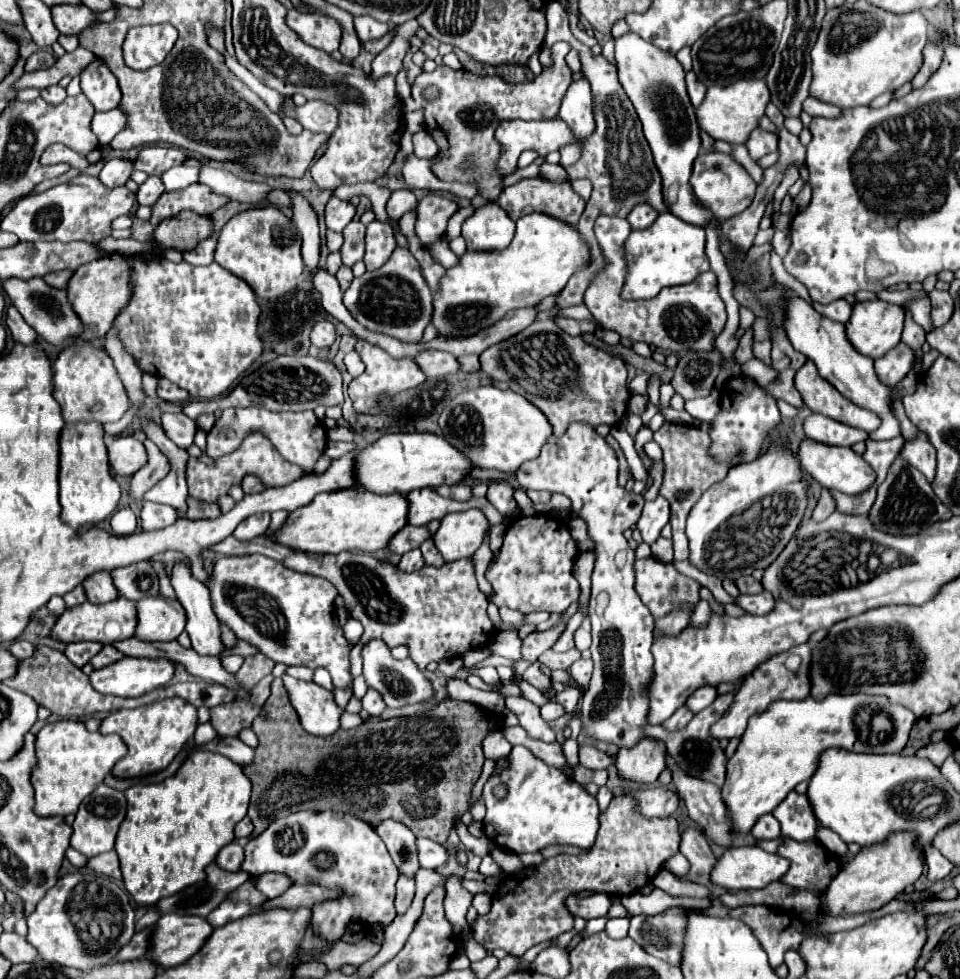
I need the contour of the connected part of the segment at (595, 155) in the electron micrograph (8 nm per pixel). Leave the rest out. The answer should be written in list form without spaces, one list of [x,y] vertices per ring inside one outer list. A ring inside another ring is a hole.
[[[552,1],[546,9],[546,17],[548,17],[548,33],[546,33],[546,47],[552,47],[558,41],[568,41],[570,47],[578,49],[580,53],[580,61],[582,61],[582,71],[584,77],[590,81],[592,85],[592,95],[594,95],[594,119],[596,119],[596,131],[594,135],[586,141],[582,157],[578,163],[565,168],[570,179],[588,179],[592,181],[592,197],[586,203],[586,209],[580,217],[578,223],[578,231],[580,235],[590,243],[590,254],[592,255],[592,265],[580,273],[576,273],[568,285],[562,289],[562,293],[556,299],[556,307],[564,309],[564,307],[572,307],[572,305],[582,305],[584,303],[584,293],[586,287],[592,285],[592,279],[598,275],[605,266],[604,256],[594,235],[594,221],[600,215],[618,215],[618,217],[626,217],[628,211],[632,211],[632,207],[640,205],[640,203],[648,203],[652,205],[658,213],[666,213],[668,205],[664,205],[664,195],[662,195],[662,179],[660,173],[656,171],[656,165],[652,163],[652,151],[648,147],[648,141],[642,135],[642,123],[630,103],[630,99],[626,97],[624,89],[618,83],[618,75],[616,75],[616,67],[610,65],[602,55],[592,57],[590,49],[586,45],[582,45],[570,31],[568,27],[568,15],[564,11],[564,7],[558,1]]]

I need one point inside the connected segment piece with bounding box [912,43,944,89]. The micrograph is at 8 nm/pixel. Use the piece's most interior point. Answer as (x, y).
(932, 53)

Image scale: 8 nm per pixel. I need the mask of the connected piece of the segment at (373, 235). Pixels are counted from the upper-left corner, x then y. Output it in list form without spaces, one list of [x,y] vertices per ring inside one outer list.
[[[375,219],[367,225],[365,234],[364,263],[368,271],[380,269],[396,249],[392,228]]]

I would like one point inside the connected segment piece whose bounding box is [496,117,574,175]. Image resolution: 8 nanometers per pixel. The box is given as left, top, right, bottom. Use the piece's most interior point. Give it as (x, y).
(544, 137)

